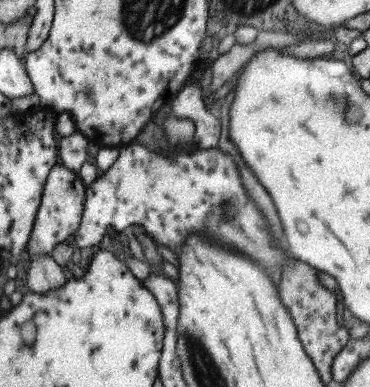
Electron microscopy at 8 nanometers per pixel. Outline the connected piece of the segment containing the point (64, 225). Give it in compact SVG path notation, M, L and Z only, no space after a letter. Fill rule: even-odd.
M61 163L52 167L42 193L26 256L38 257L44 253L51 255L56 245L66 242L71 235L76 233L82 220L85 190L83 180L76 170L69 169Z

